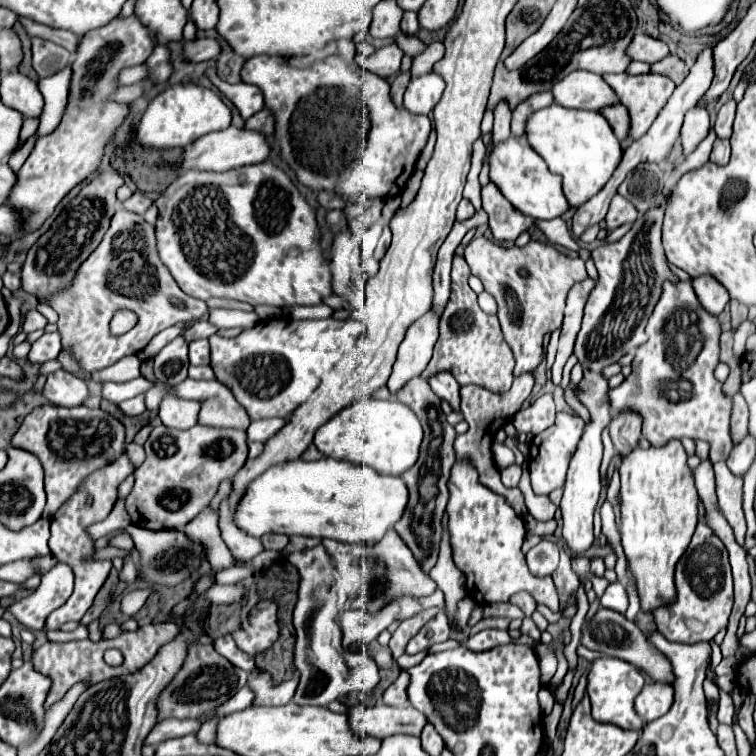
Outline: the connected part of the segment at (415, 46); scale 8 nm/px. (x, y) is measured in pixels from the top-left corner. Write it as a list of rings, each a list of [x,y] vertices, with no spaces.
[[[397,33],[395,35],[395,43],[399,45],[399,49],[403,51],[403,53],[407,53],[409,57],[415,57],[415,55],[419,55],[427,45],[423,43],[423,41],[419,41],[415,35],[405,35],[405,33]]]

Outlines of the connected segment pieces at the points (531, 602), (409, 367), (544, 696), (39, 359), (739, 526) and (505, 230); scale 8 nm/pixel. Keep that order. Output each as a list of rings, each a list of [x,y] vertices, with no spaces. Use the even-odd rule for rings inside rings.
[[[519,591],[519,593],[515,593],[515,595],[511,597],[511,603],[517,605],[517,607],[525,613],[525,617],[531,617],[531,613],[533,613],[535,607],[537,607],[535,599],[533,599],[527,591]]]
[[[431,311],[425,313],[423,317],[419,317],[407,329],[403,343],[399,345],[393,373],[387,381],[391,395],[395,395],[399,389],[403,389],[403,385],[409,379],[421,375],[421,371],[427,367],[427,363],[431,359],[437,335],[439,335],[439,317],[431,317]]]
[[[541,688],[538,698],[542,715],[549,715],[554,705],[554,699],[549,688]]]
[[[57,331],[55,333],[45,333],[43,337],[39,337],[33,343],[27,359],[31,363],[45,363],[45,361],[57,359],[59,351],[61,351],[61,335]]]
[[[719,461],[713,467],[715,467],[715,483],[717,483],[717,503],[727,519],[727,523],[733,529],[735,541],[739,545],[743,545],[743,539],[745,539],[745,517],[743,517],[743,509],[741,509],[743,479],[733,475],[729,471],[729,467],[725,465],[725,461]]]
[[[487,183],[481,191],[483,209],[489,215],[489,229],[495,241],[515,241],[523,231],[529,231],[535,225],[533,217],[519,213],[495,185]]]

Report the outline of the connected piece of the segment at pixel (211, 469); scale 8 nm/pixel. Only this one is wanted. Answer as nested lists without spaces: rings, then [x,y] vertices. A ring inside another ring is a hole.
[[[159,425],[145,441],[145,461],[135,469],[135,483],[125,497],[125,509],[133,525],[151,531],[183,529],[203,507],[211,503],[223,479],[233,477],[247,461],[245,431],[211,429],[195,425],[191,429],[171,429]]]

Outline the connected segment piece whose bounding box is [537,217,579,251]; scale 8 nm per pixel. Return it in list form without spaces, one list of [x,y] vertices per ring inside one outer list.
[[[559,217],[559,219],[553,219],[553,221],[537,221],[537,227],[547,235],[547,239],[555,245],[563,245],[571,251],[579,251],[579,245],[577,241],[571,237],[565,221]]]

